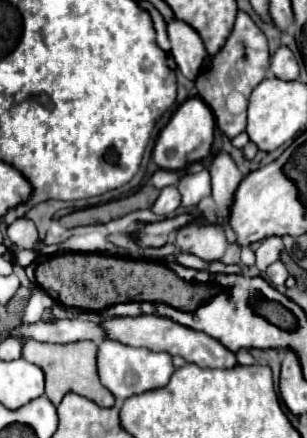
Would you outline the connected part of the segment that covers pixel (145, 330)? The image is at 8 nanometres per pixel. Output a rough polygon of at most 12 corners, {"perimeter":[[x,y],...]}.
{"perimeter":[[149,314],[105,318],[107,338],[201,368],[235,368],[235,352]]}

